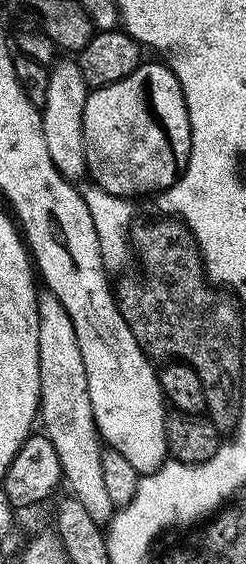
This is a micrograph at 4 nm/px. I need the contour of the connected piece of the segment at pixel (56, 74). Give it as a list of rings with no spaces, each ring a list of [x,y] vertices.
[[[75,58],[56,59],[50,65],[47,77],[49,86],[45,90],[45,102],[41,105],[41,130],[45,134],[45,147],[49,150],[49,158],[53,158],[53,166],[57,166],[60,174],[69,181],[79,182],[82,176],[88,175],[83,119],[89,89],[79,69],[78,59]]]

